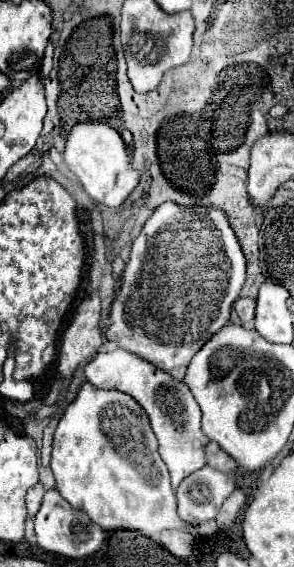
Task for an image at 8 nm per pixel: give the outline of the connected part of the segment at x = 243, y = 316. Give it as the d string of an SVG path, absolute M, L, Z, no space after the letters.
M243 297L243 299L235 301L235 311L237 311L243 325L253 323L253 319L255 319L255 299Z

